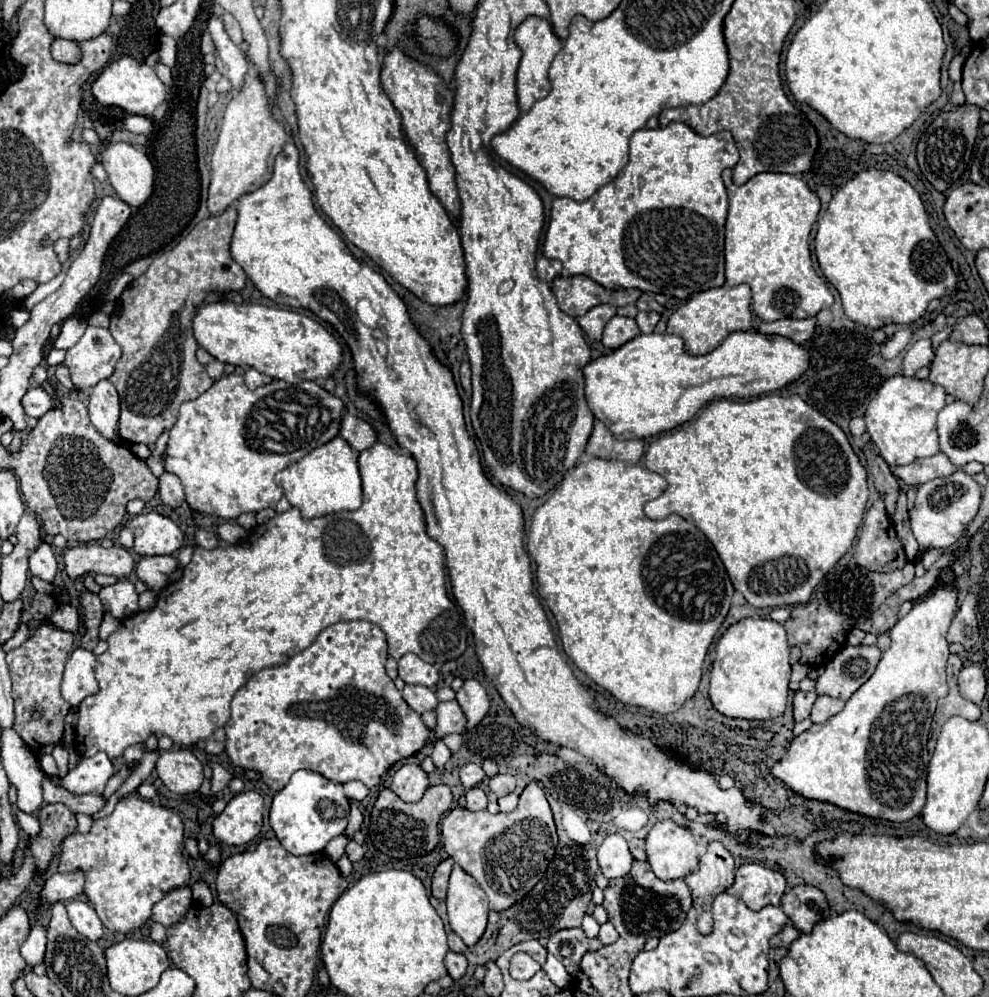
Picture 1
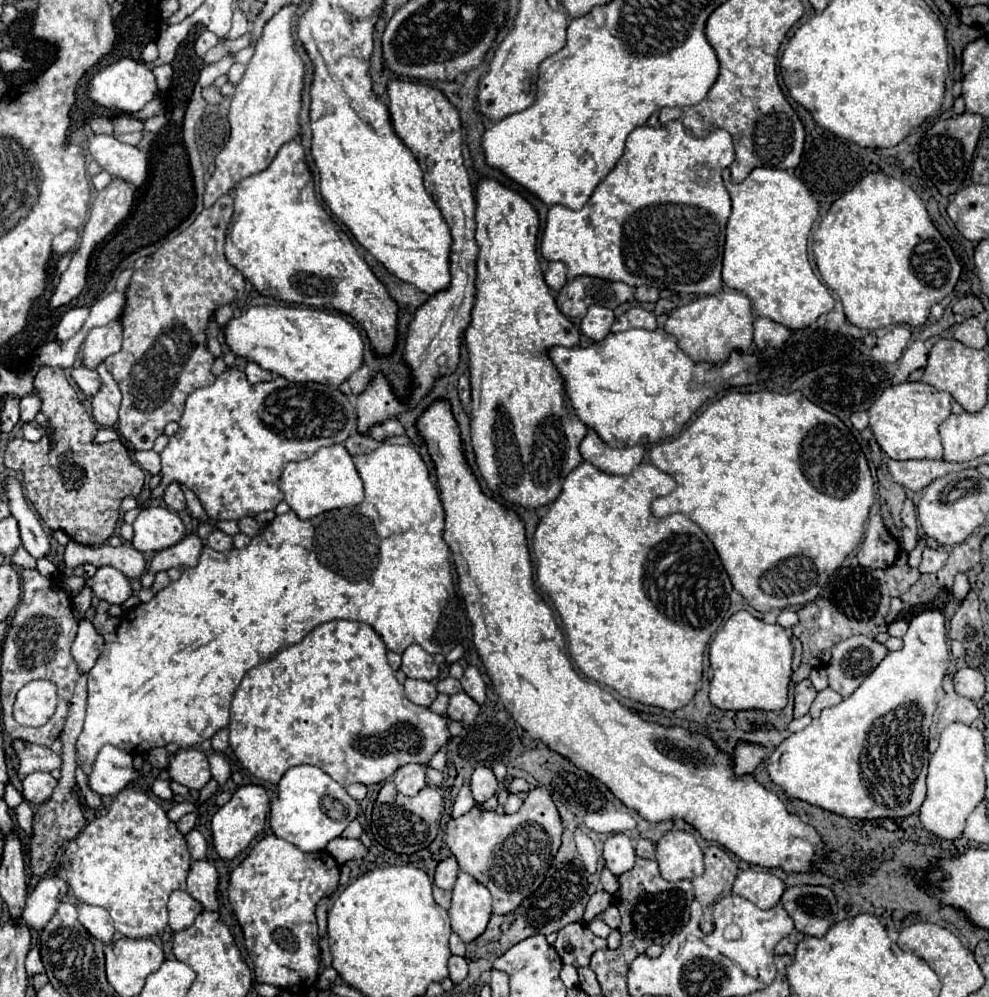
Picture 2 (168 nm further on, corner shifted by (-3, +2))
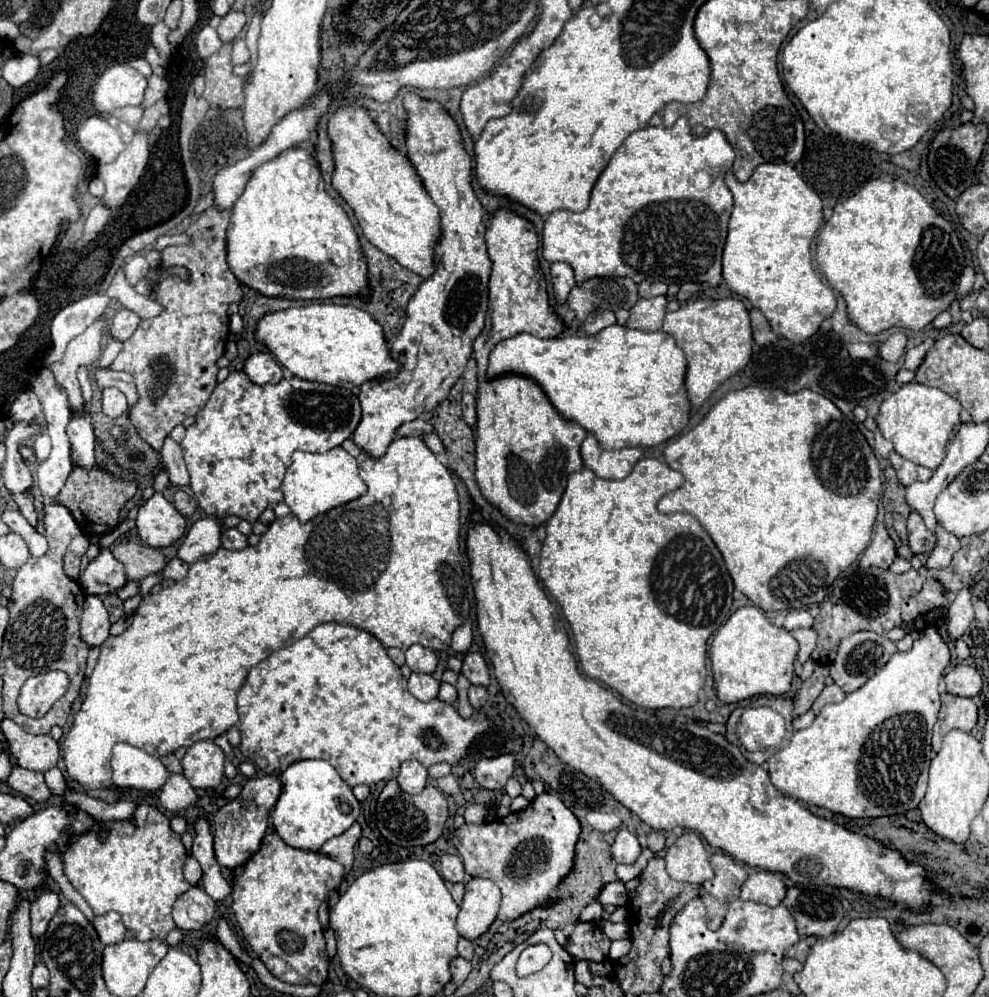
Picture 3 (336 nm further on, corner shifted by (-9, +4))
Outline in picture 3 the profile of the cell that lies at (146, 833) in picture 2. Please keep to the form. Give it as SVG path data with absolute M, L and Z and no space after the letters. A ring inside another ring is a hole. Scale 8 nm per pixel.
M139 804L135 810L135 822L137 826L129 822L103 822L103 830L107 832L107 840L101 842L97 834L87 832L71 842L71 846L63 854L63 866L67 870L67 878L73 884L73 888L85 898L85 902L93 908L97 916L107 912L117 912L123 918L125 928L141 942L145 940L165 940L167 934L175 928L175 922L171 918L171 908L177 896L185 894L191 884L183 878L183 866L185 866L185 848L181 844L181 836L175 834L169 828L169 820L163 812L159 812L153 806Z

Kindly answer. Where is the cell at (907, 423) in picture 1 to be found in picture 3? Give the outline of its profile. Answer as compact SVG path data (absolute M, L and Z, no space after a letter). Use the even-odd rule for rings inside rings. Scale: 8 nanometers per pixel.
M909 382L881 402L877 414L877 426L881 434L893 442L895 452L919 466L935 470L943 458L947 444L959 422L961 404L939 388L929 388L919 382Z

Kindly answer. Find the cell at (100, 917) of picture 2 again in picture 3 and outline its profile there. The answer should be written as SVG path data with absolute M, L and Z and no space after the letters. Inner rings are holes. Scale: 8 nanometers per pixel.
M117 912L97 916L93 926L95 926L95 930L99 934L99 940L103 944L117 944L117 942L125 940L125 936L127 936L127 930L125 930L125 926L121 922L121 916Z

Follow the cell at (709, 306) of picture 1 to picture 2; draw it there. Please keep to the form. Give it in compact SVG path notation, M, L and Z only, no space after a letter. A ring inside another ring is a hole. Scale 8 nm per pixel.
M723 290L717 294L701 296L685 306L675 308L669 314L665 332L673 334L679 342L679 348L695 362L713 362L723 364L733 350L747 352L753 342L753 314L751 300L737 290Z

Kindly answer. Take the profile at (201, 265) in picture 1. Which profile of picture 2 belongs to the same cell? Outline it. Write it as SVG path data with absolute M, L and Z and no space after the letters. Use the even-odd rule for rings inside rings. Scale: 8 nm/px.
M221 196L213 208L203 210L197 220L173 240L165 242L153 256L149 256L143 268L135 270L131 284L125 292L125 308L119 316L123 326L123 348L105 360L107 370L123 392L123 404L119 410L119 432L135 446L135 450L151 450L163 428L179 420L183 414L185 398L203 386L211 386L215 376L211 374L213 356L205 348L205 328L211 314L223 306L233 304L245 292L245 276L225 258L225 236L233 216L231 196Z

